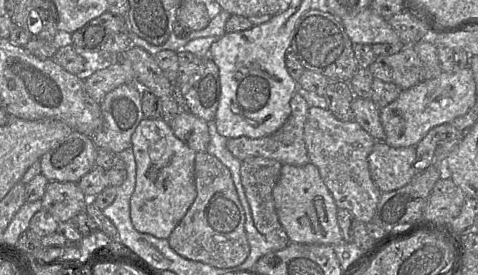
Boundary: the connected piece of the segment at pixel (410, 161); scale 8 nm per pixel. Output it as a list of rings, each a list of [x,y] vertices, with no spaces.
[[[376,141],[368,156],[371,178],[382,193],[400,189],[416,175],[415,160],[415,146],[394,148]]]

